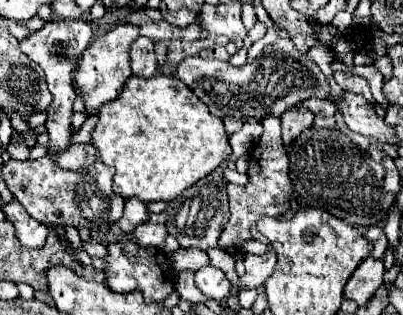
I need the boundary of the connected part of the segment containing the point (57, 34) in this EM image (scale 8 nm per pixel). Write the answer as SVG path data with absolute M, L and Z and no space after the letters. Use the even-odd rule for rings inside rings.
M60 19L60 21L48 21L44 29L32 33L28 39L24 39L20 43L22 53L26 53L32 61L36 61L42 69L44 69L44 77L48 83L48 91L52 93L52 103L46 109L46 131L48 131L48 153L46 157L50 157L52 161L56 159L56 155L64 149L68 149L70 145L70 131L72 131L72 105L74 105L74 87L72 87L72 71L76 67L76 63L80 61L80 55L84 53L84 49L90 45L92 39L92 29L86 21L78 19Z

